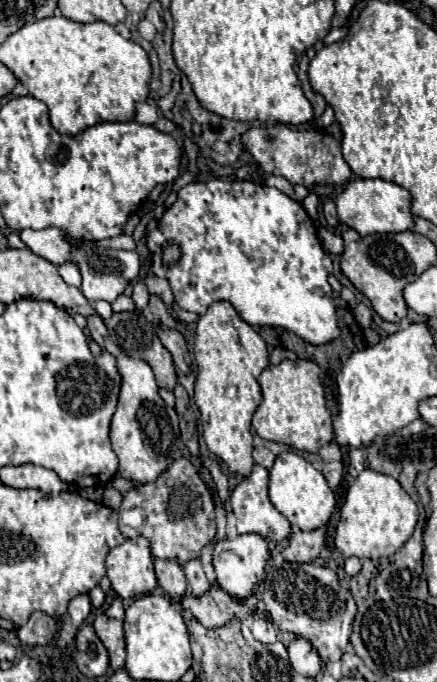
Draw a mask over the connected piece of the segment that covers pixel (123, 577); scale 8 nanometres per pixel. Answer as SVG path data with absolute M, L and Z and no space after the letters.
M144 536L128 538L124 544L112 548L106 556L106 574L114 592L122 598L152 592L158 582L148 540Z

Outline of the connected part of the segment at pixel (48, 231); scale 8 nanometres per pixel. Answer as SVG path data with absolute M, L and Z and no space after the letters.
M44 228L44 230L22 230L20 232L22 242L38 256L46 258L48 262L62 266L64 262L74 262L80 268L82 274L82 294L88 300L106 300L114 302L126 288L128 282L132 282L140 272L140 256L136 252L126 250L112 250L112 248L100 248L92 240L82 242L70 242L68 234L60 228Z

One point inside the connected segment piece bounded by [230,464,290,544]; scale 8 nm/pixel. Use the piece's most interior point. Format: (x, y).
(254, 512)

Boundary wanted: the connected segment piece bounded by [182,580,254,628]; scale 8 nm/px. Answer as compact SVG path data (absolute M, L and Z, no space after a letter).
M216 580L210 582L210 588L208 592L204 592L202 596L192 596L192 594L186 594L182 598L182 606L184 610L190 610L200 624L204 624L206 628L216 628L220 624L226 624L228 620L232 620L232 616L244 616L248 612L254 612L254 608L242 604L242 602L234 602L228 594L224 594Z

